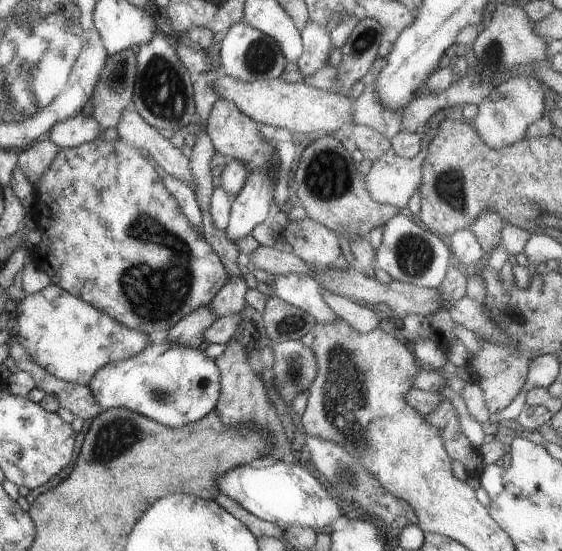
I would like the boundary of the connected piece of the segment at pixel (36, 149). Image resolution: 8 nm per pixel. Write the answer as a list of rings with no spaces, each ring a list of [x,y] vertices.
[[[47,139],[47,141],[38,140],[19,152],[18,167],[23,170],[34,189],[37,188],[45,169],[54,161],[55,155],[58,155],[59,149],[53,141]]]

